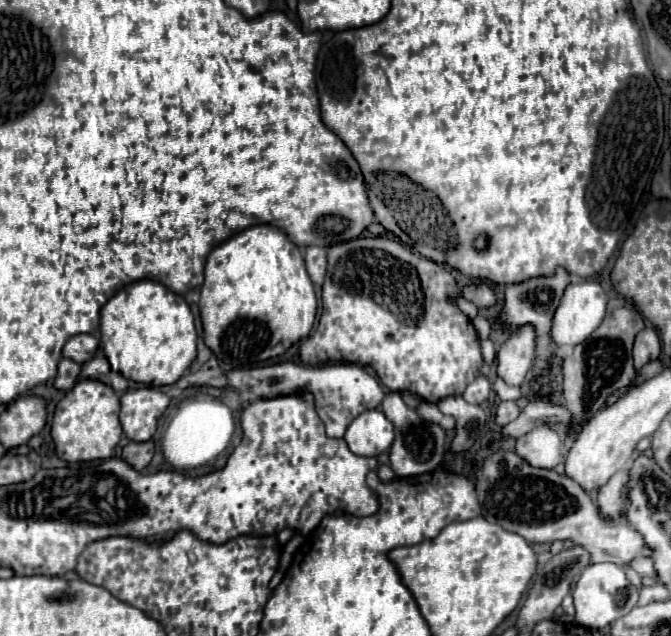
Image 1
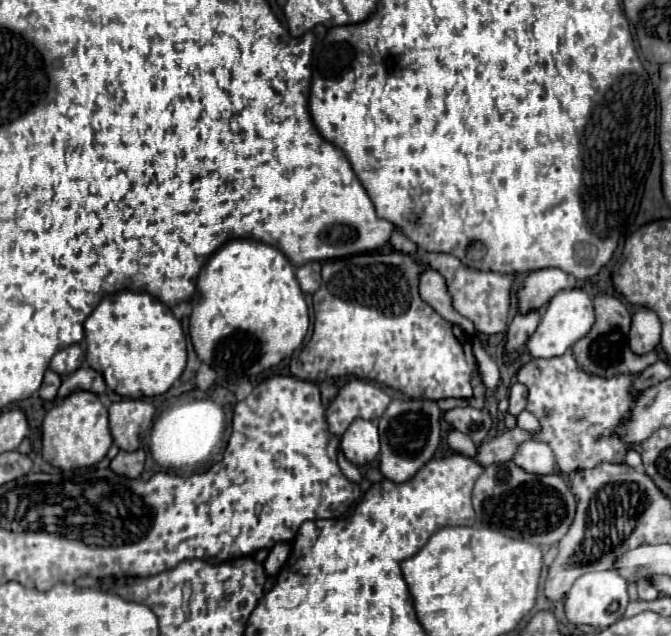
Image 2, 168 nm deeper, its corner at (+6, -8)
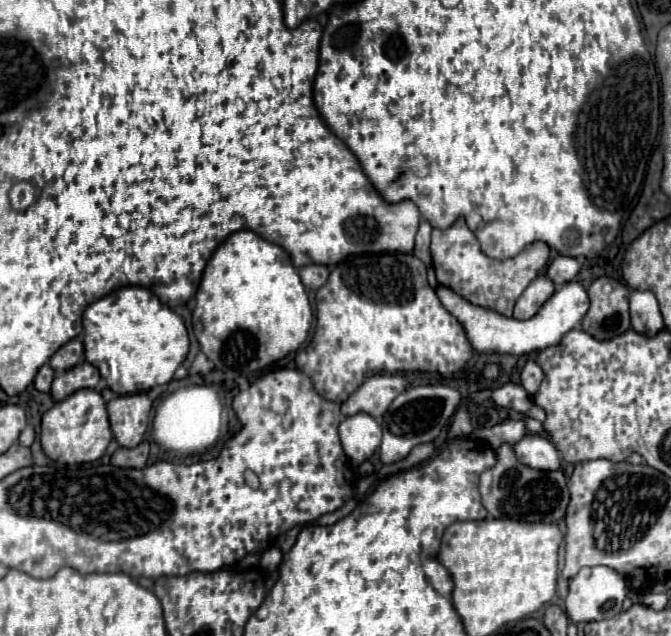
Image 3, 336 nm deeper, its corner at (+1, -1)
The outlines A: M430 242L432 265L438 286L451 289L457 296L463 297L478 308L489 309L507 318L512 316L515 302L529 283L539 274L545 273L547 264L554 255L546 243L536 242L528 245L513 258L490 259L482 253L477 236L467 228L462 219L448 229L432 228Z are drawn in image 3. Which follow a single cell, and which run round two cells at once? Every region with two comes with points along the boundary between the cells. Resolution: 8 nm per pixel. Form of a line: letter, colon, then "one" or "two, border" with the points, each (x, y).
A: one

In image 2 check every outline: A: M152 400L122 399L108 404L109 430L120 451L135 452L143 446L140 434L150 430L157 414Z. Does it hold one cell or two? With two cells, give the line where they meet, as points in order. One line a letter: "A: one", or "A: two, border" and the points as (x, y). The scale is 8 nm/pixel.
A: one

